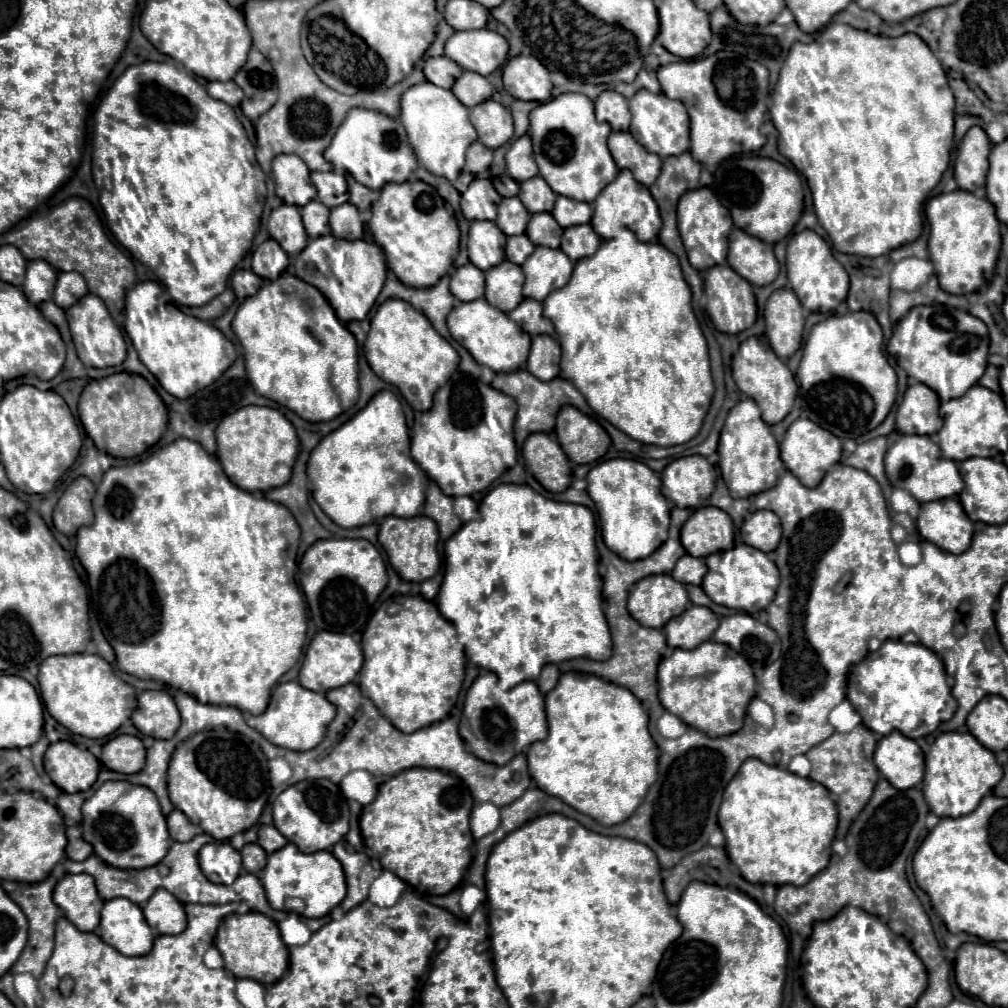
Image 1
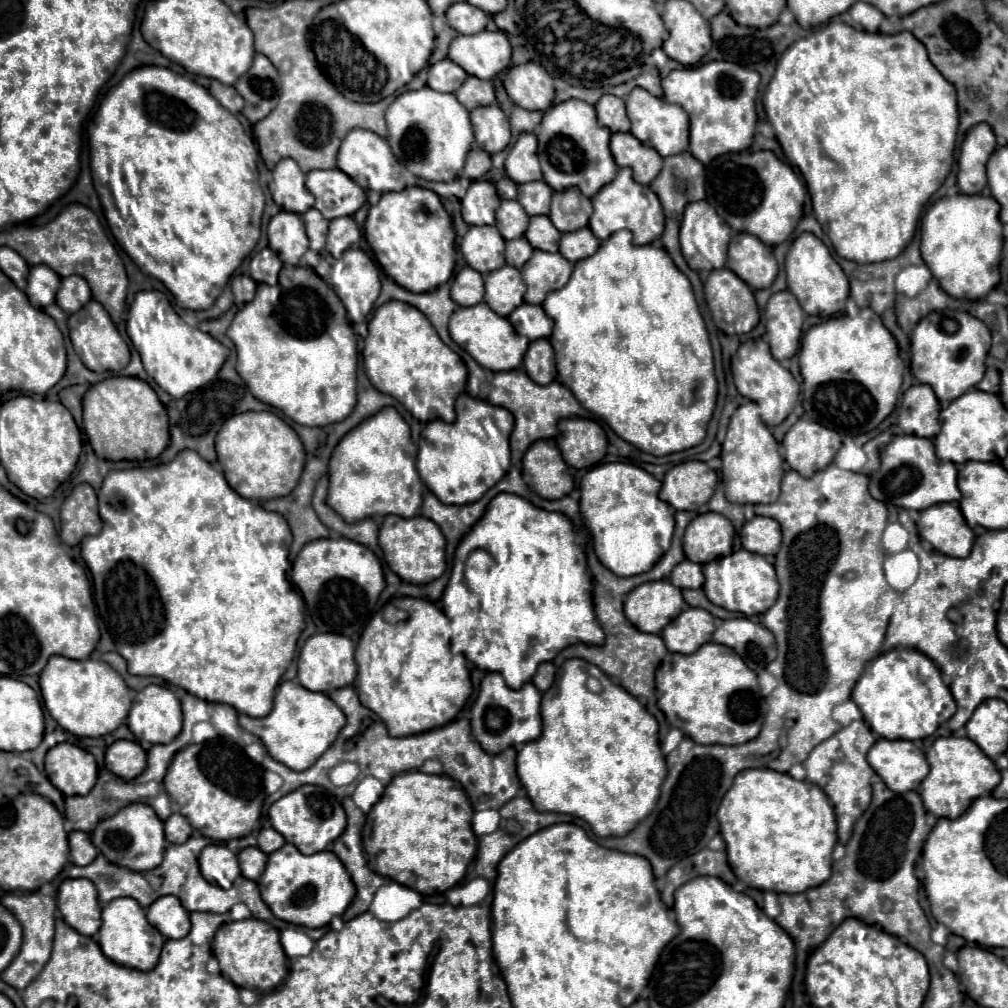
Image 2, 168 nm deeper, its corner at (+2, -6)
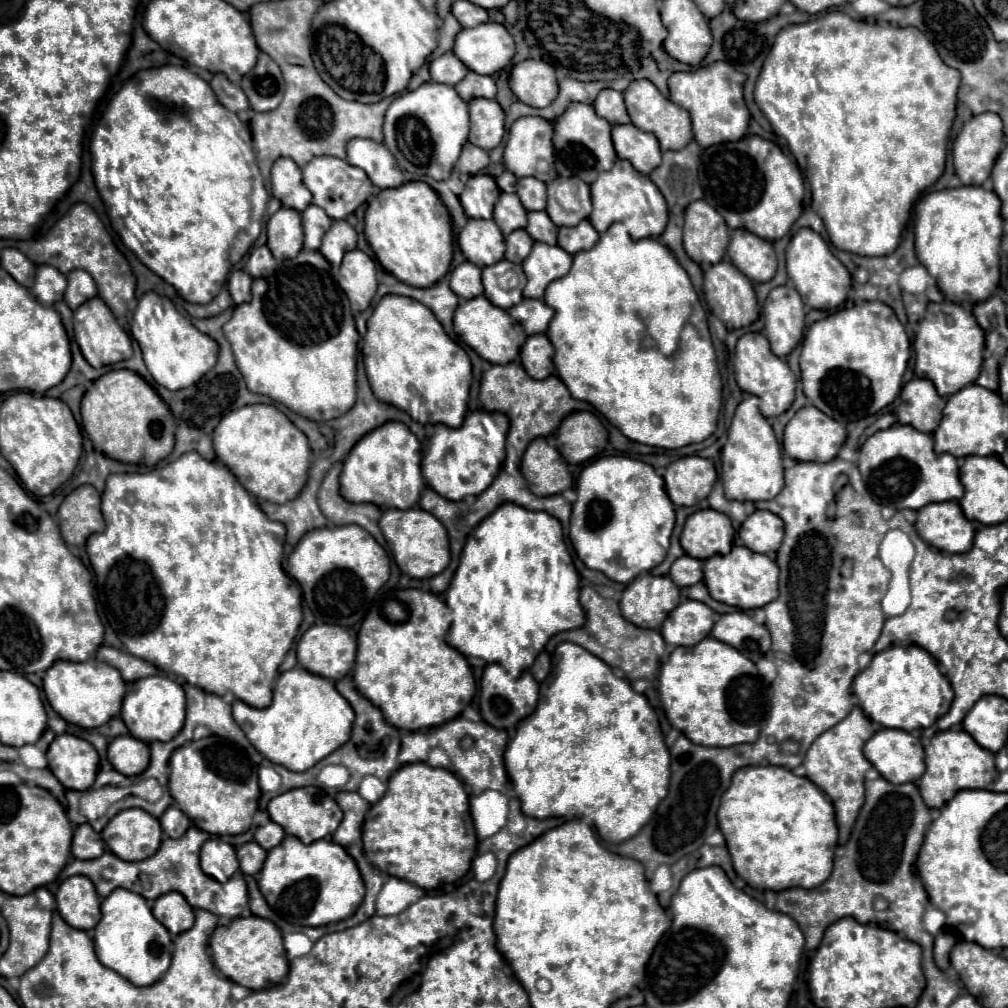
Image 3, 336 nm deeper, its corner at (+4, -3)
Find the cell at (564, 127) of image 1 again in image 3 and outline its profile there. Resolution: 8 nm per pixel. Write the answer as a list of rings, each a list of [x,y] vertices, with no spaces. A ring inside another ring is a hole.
[[[570,103],[570,107],[552,121],[554,123],[554,157],[560,177],[580,177],[584,183],[594,183],[600,171],[608,171],[616,161],[610,131],[612,125],[598,117],[592,105]]]

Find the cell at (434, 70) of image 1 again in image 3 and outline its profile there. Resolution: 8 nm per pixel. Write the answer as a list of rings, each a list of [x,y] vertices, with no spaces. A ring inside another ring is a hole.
[[[446,53],[430,63],[430,77],[434,83],[444,83],[444,85],[458,85],[468,73],[468,67],[454,55]]]

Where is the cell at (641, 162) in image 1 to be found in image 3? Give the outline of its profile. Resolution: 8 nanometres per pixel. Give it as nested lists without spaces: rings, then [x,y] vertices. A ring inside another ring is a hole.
[[[632,123],[612,127],[612,143],[616,155],[634,165],[642,175],[650,175],[662,163],[662,153],[656,135],[636,129]]]

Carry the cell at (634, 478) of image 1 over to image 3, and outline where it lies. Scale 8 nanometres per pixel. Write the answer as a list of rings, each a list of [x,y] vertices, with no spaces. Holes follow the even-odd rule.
[[[622,455],[598,457],[580,473],[576,493],[578,499],[572,505],[570,519],[570,541],[586,567],[602,571],[612,581],[630,583],[636,575],[646,573],[662,563],[674,529],[674,505],[664,491],[664,479],[656,475],[650,465]]]

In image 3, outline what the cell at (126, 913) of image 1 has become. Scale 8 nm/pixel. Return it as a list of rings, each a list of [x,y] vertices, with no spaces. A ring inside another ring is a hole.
[[[126,889],[112,891],[102,901],[102,919],[94,927],[94,945],[102,965],[114,969],[138,987],[158,981],[172,959],[172,937],[168,929],[154,919],[146,899]]]

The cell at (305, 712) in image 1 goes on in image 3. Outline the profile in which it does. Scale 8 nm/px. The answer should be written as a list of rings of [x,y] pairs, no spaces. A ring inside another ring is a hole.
[[[294,667],[280,673],[270,707],[254,709],[242,701],[234,701],[232,717],[266,759],[290,771],[306,771],[350,739],[354,711],[334,689],[332,681]]]

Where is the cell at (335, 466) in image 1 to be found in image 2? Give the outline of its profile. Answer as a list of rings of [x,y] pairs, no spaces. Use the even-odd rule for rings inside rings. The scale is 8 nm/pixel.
[[[388,406],[380,414],[368,418],[364,426],[356,426],[336,446],[330,458],[332,482],[328,488],[328,506],[332,506],[346,522],[360,518],[396,514],[412,518],[420,512],[422,480],[416,472],[418,446],[412,442],[410,426],[404,418]]]

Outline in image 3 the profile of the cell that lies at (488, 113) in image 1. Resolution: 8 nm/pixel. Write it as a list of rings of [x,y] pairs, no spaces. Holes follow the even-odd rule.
[[[494,99],[470,101],[470,143],[486,151],[500,145],[506,133],[504,111]]]

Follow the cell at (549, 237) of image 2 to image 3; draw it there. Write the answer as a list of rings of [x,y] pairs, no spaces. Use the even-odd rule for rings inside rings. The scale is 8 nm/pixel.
[[[530,211],[526,231],[534,241],[540,241],[546,245],[556,245],[558,227],[552,223],[552,219],[546,215],[546,211]]]

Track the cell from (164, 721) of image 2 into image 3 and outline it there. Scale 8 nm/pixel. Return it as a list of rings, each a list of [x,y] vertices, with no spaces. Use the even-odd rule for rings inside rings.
[[[144,677],[128,685],[128,695],[122,705],[122,719],[130,735],[140,741],[170,741],[184,725],[186,697],[182,687],[168,677]]]

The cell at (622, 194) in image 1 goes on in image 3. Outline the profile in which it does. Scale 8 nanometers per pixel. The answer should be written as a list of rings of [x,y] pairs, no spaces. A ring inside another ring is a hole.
[[[618,159],[610,171],[602,171],[598,179],[590,185],[590,195],[592,195],[592,205],[594,211],[590,213],[590,223],[598,233],[604,233],[612,223],[624,223],[626,219],[644,217],[644,225],[648,227],[648,237],[658,237],[668,221],[668,207],[658,191],[658,187],[650,181],[650,177],[638,173],[628,161]]]

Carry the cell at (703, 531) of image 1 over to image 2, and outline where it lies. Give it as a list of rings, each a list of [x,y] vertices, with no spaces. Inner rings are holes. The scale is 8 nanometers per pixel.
[[[716,512],[696,516],[684,534],[684,554],[688,560],[706,564],[712,558],[732,554],[734,526],[728,518]]]

